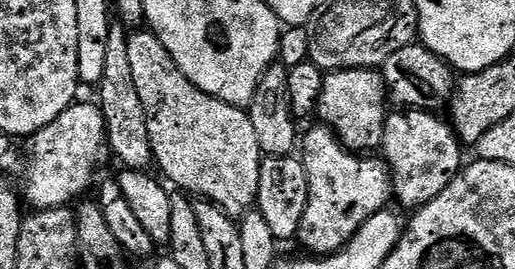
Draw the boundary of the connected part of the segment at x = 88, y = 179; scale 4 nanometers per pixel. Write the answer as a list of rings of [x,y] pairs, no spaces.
[[[74,103],[55,119],[47,127],[43,127],[38,133],[33,134],[33,154],[29,157],[29,174],[25,177],[25,189],[23,185],[23,197],[26,202],[33,204],[34,210],[60,209],[72,206],[78,199],[84,198],[85,193],[98,180],[97,168],[111,157],[111,142],[109,139],[109,126],[105,123],[105,114],[101,111],[100,104],[81,105]]]

